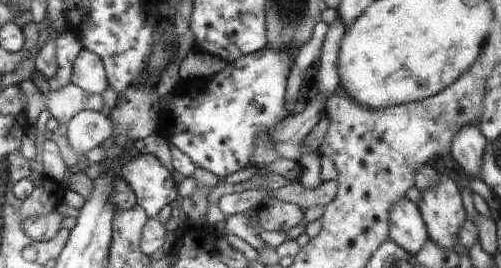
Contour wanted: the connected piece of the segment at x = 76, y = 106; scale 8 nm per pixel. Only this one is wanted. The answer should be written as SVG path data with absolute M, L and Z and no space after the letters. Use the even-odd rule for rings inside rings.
M73 83L44 95L46 109L58 120L59 124L65 124L83 110L96 112L104 111L104 97L101 94L87 93Z

